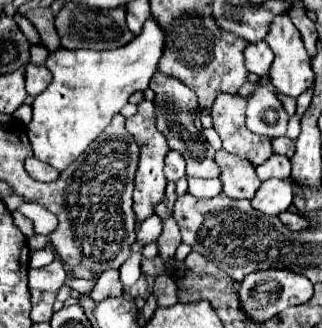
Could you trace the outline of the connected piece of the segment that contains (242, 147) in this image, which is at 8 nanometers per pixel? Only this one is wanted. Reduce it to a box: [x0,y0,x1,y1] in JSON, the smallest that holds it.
[209,93,273,165]

